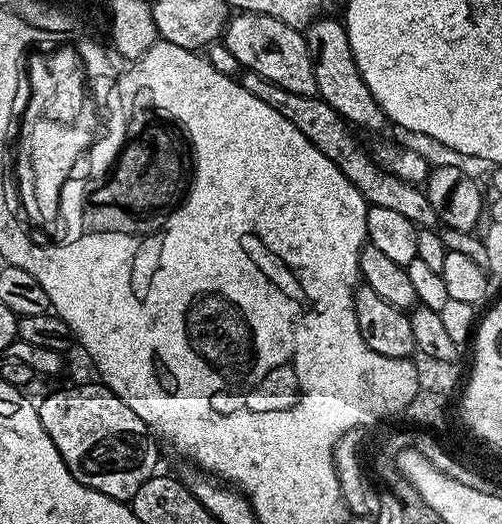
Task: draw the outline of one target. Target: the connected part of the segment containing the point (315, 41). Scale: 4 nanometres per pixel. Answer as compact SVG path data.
M326 17L315 18L304 30L308 52L312 56L312 64L316 72L317 97L325 100L339 116L346 119L351 127L359 131L384 129L388 126L387 116L380 108L380 104L376 104L376 96L368 92L368 84L364 84L356 68L345 25L339 19L337 22L334 18Z

